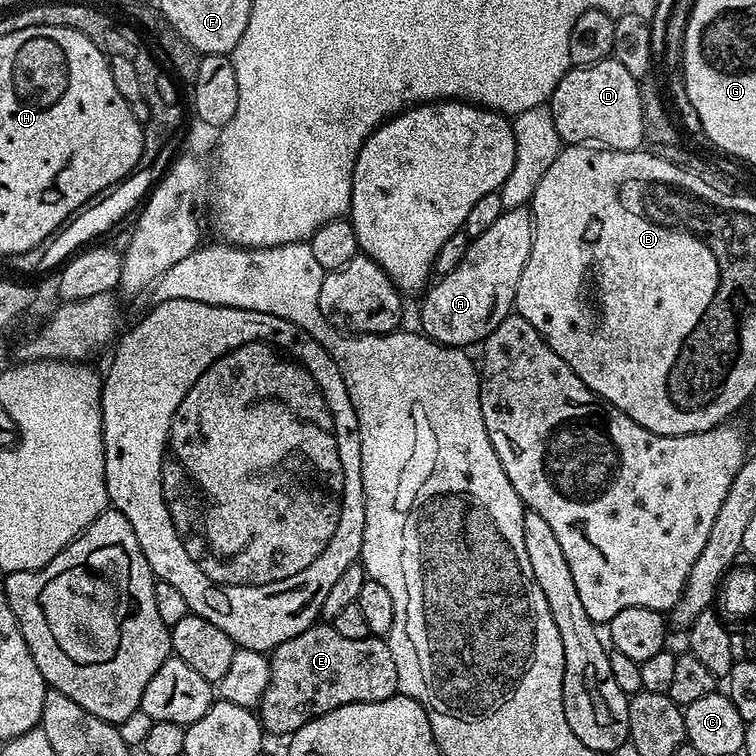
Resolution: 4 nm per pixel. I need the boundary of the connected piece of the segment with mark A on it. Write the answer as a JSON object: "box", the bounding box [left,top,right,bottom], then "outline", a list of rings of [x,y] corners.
{"box":[419,207,532,349],"outline":[[[527,207],[505,208],[504,213],[492,223],[482,235],[475,237],[466,250],[466,258],[450,270],[450,274],[439,277],[432,289],[423,293],[424,301],[420,304],[419,331],[437,344],[446,344],[449,348],[467,349],[468,344],[479,345],[513,311],[516,302],[518,282],[522,270],[530,258],[532,249],[532,214]]]}

